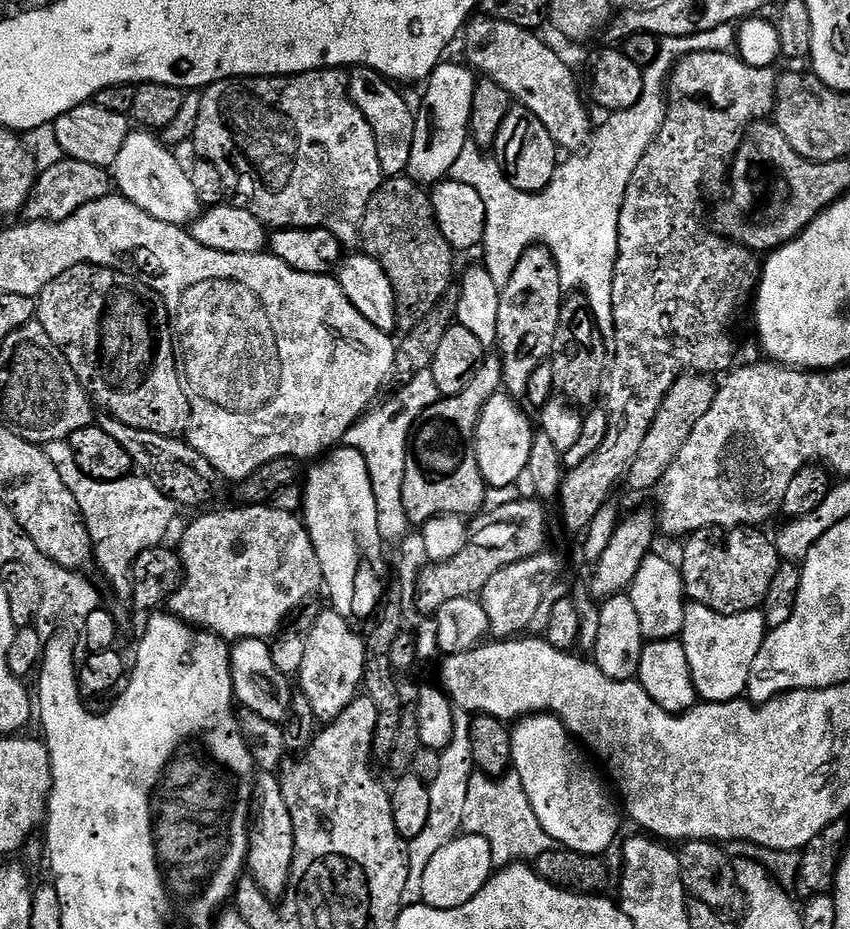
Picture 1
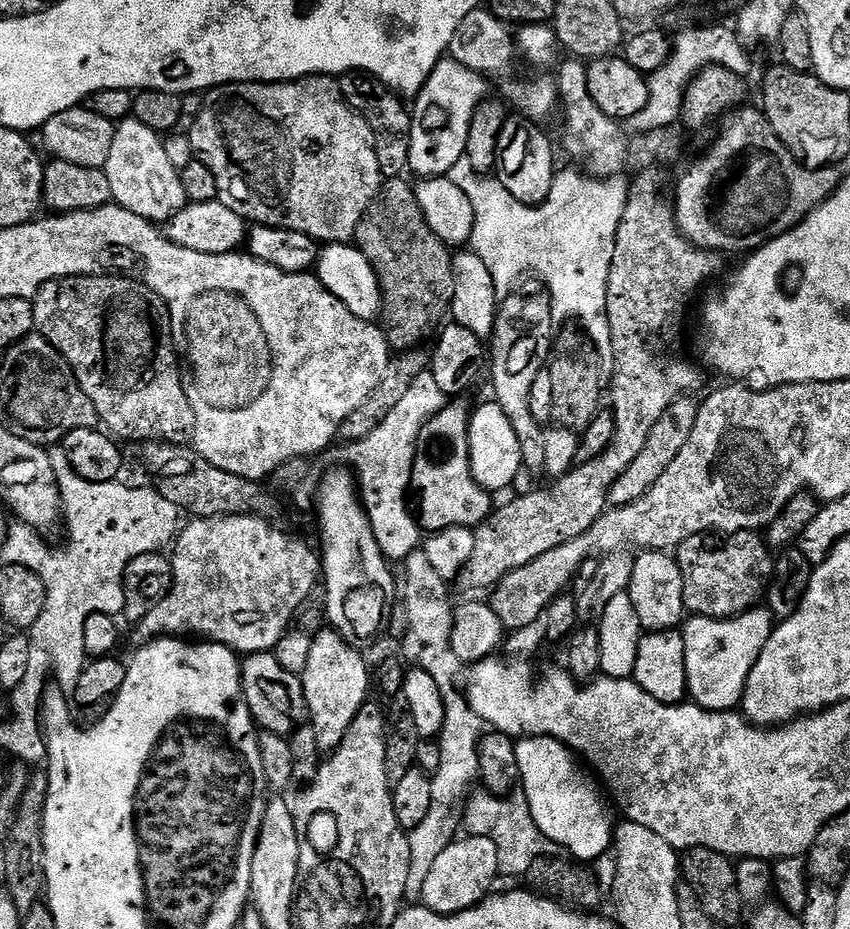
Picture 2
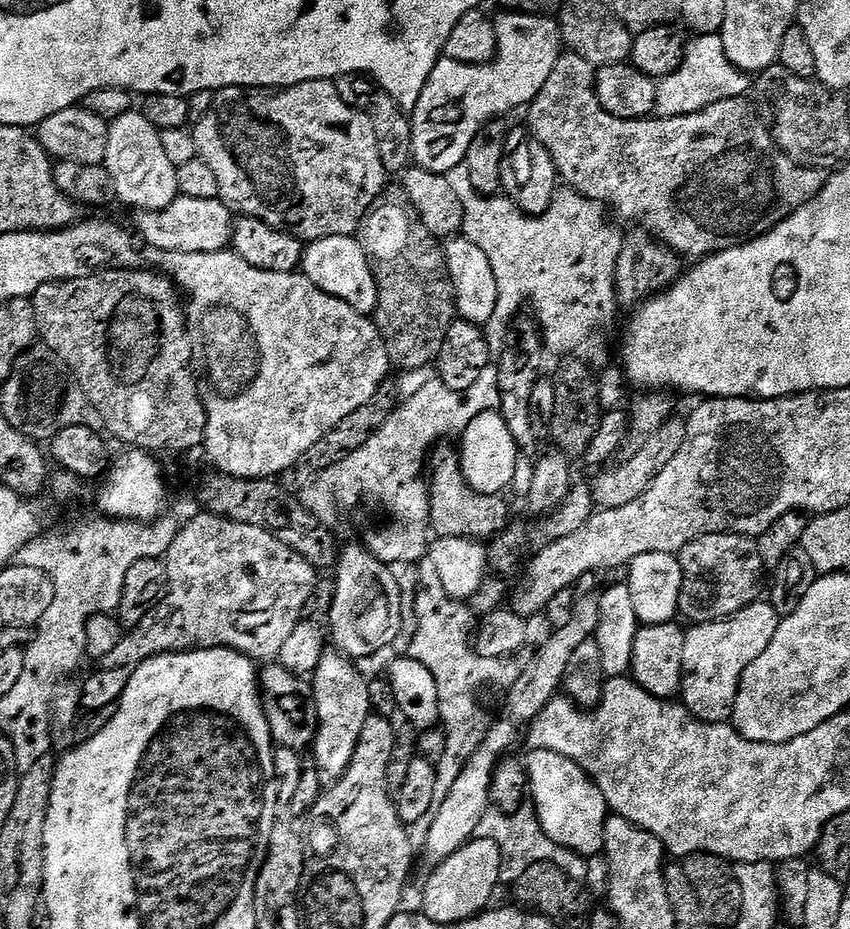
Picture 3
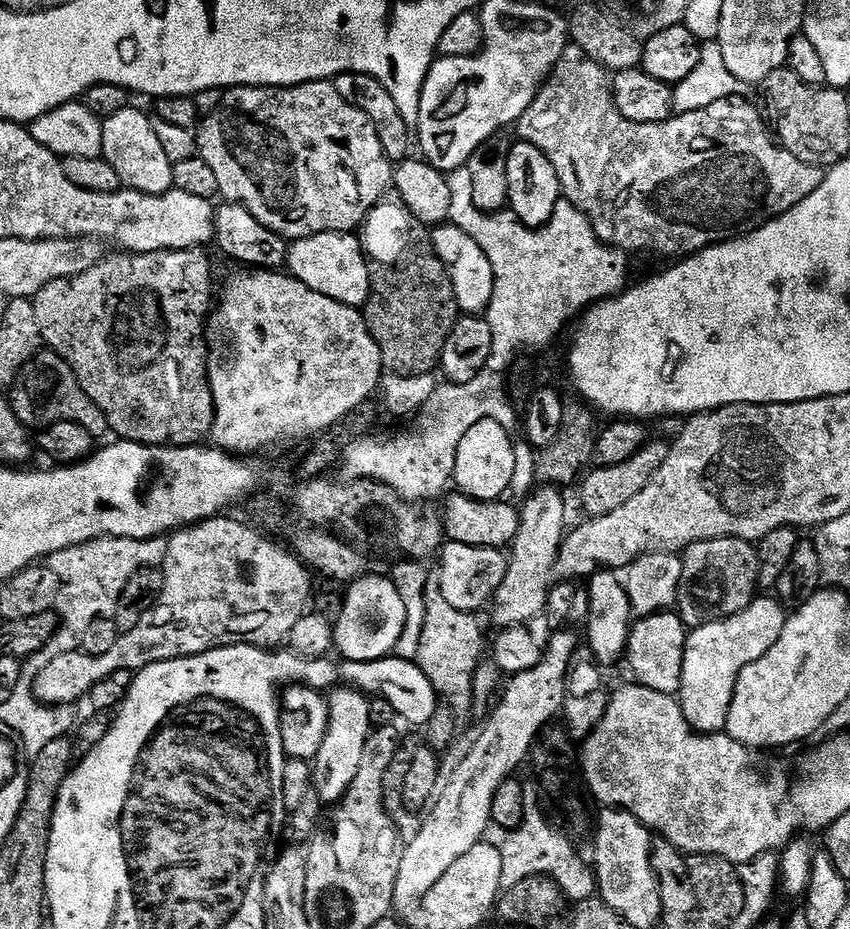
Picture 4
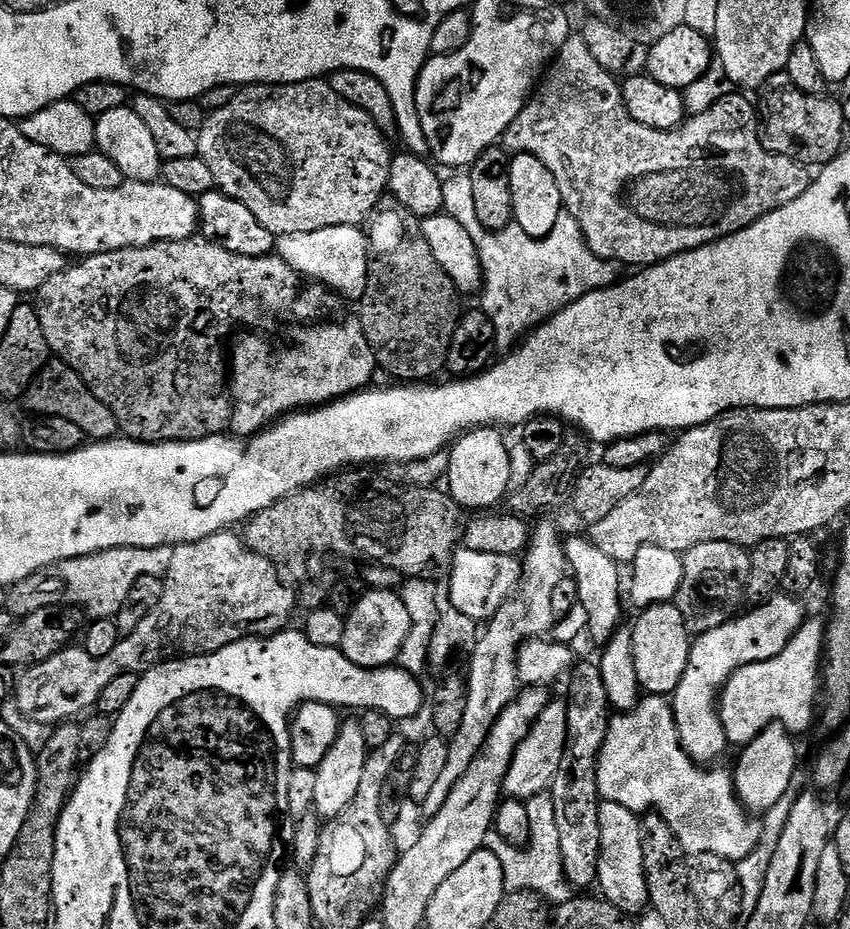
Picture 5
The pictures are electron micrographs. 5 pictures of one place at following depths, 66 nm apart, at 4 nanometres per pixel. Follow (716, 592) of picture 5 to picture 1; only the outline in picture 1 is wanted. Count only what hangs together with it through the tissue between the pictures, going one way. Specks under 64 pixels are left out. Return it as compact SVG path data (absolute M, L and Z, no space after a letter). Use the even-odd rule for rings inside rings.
M741 526L691 533L683 541L684 561L678 564L680 576L684 579L685 597L693 604L701 604L727 616L757 611L763 605L770 582L774 582L774 574L778 574L778 566L782 562L775 543L769 537L767 540L760 531L756 526Z

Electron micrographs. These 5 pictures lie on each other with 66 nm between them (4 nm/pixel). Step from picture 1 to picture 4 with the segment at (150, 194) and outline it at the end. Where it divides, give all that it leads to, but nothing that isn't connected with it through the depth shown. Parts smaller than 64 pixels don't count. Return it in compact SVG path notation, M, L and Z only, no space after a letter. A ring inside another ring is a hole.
M129 106L114 114L109 120L103 121L102 159L118 174L121 185L133 192L141 192L150 196L160 196L170 192L172 186L172 163L162 150L162 142L158 142L158 134L154 134L152 120L135 106Z

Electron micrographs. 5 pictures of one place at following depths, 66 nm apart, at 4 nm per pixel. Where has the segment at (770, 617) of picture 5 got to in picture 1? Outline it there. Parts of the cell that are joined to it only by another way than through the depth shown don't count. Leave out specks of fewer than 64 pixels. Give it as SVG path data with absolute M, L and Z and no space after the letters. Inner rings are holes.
M689 603L684 609L682 639L686 650L686 662L690 662L690 674L694 678L697 697L709 704L721 704L741 699L748 690L750 666L754 666L754 658L758 658L758 650L762 650L762 642L769 631L763 611L757 610L727 616L718 614L701 604Z

